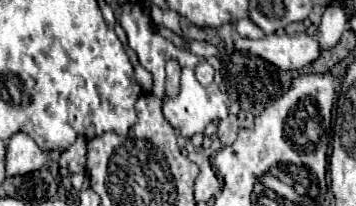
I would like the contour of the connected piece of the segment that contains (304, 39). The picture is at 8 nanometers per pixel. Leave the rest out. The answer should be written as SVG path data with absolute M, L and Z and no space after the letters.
M293 32L283 36L265 36L258 40L239 37L234 42L238 50L261 56L275 64L279 70L297 70L311 64L319 56L319 44L305 32Z

